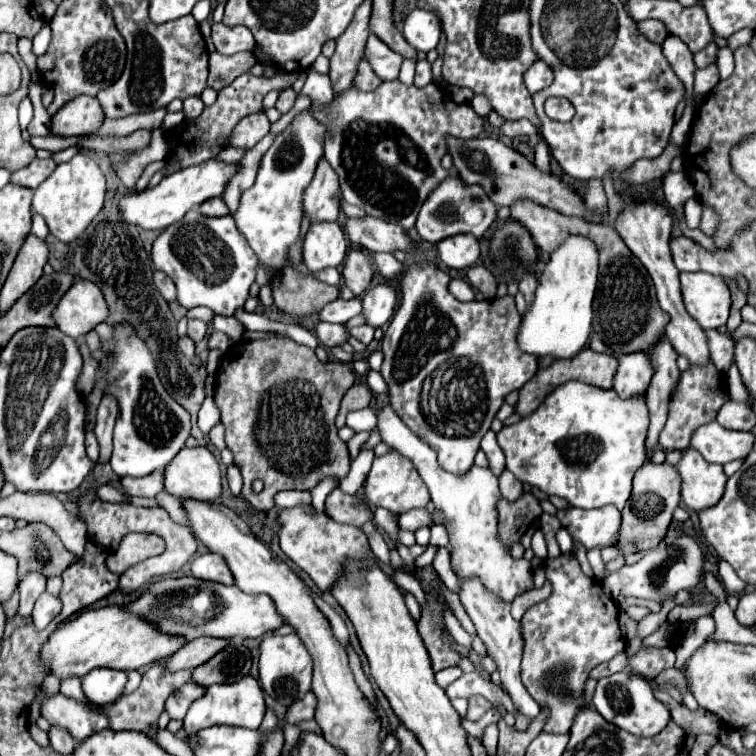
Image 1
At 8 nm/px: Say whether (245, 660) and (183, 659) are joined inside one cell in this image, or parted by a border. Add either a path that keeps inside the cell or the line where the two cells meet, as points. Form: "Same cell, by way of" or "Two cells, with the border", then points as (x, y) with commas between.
Two cells, with the border (192, 670), (212, 659), (218, 651), (227, 647), (231, 642)

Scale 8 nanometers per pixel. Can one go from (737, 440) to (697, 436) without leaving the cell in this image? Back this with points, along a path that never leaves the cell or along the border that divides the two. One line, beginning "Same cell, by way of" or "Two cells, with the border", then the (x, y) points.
Same cell, by way of (717, 434)

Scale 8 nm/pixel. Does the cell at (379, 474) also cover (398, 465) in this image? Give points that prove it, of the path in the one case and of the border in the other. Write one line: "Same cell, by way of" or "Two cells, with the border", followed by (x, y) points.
Same cell, by way of (386, 466)

